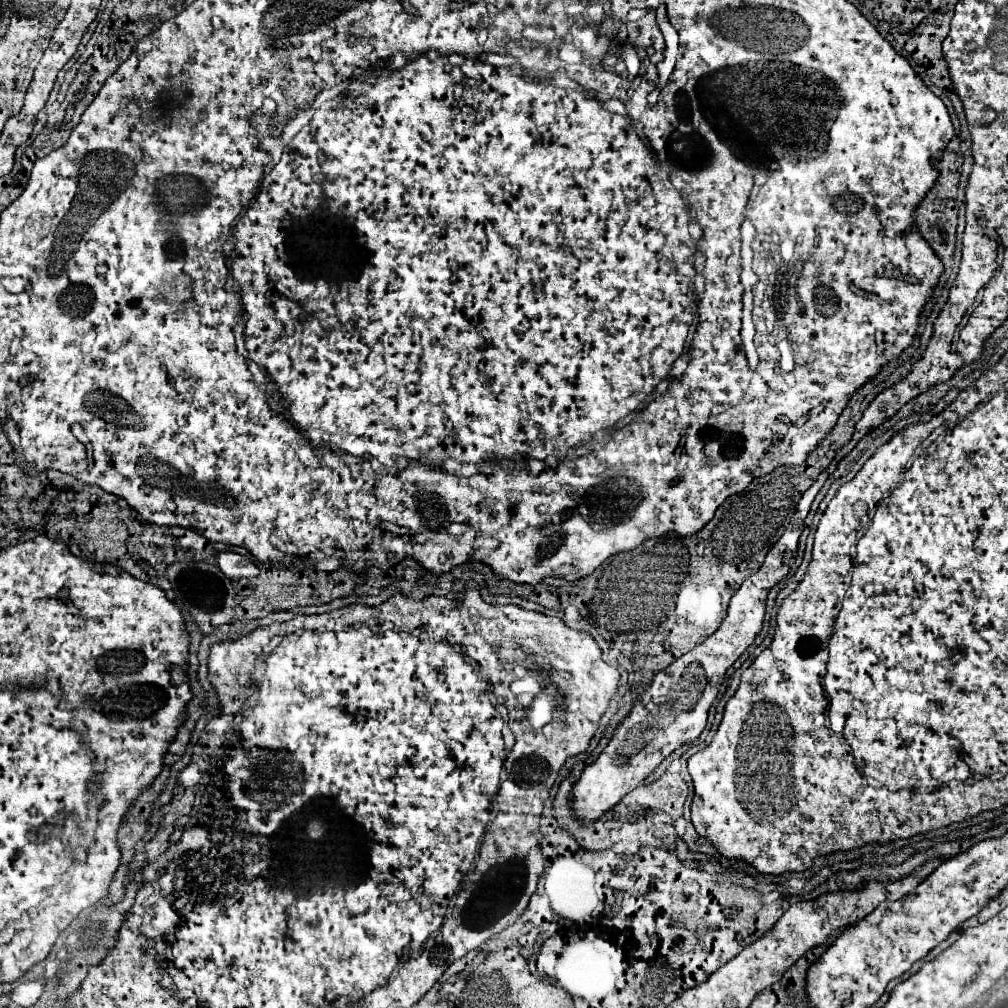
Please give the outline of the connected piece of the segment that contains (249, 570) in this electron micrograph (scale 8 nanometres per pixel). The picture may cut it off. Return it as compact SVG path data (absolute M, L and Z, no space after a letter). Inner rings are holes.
M219 552L215 556L221 572L225 572L225 576L229 576L231 580L239 580L239 578L251 578L259 574L257 564L253 562L253 558L235 554L235 552Z

